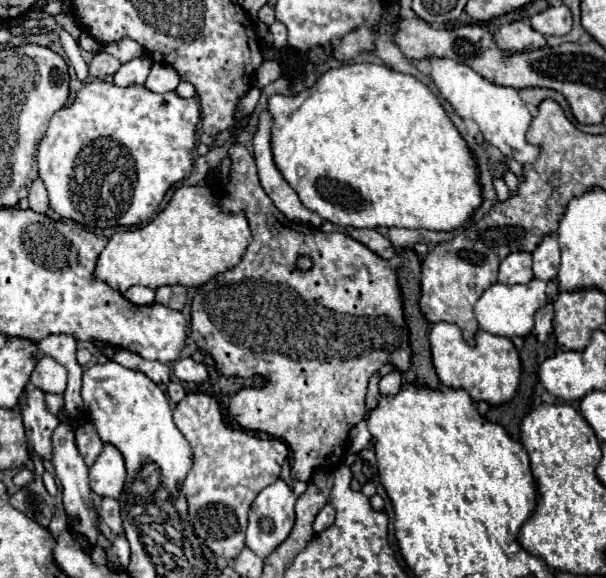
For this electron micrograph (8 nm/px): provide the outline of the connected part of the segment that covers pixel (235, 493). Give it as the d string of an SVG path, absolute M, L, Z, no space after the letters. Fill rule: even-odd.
M188 393L174 407L174 423L194 449L194 465L182 483L182 493L188 499L190 517L192 517L192 523L196 525L196 533L204 537L206 545L216 553L216 557L224 555L228 559L234 559L240 553L240 549L244 549L244 533L248 525L250 505L260 493L260 489L264 489L266 485L270 485L272 481L280 477L280 465L288 457L288 447L278 439L262 439L242 429L230 429L222 421L218 399L208 393Z

